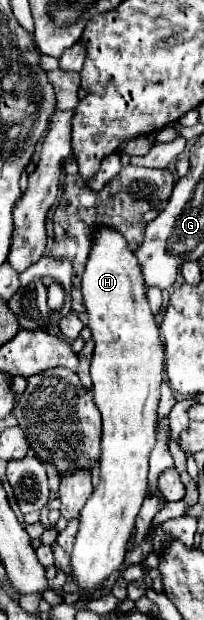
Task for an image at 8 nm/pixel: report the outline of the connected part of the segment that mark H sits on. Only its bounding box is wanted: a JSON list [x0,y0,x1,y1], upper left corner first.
[70,225,164,591]

